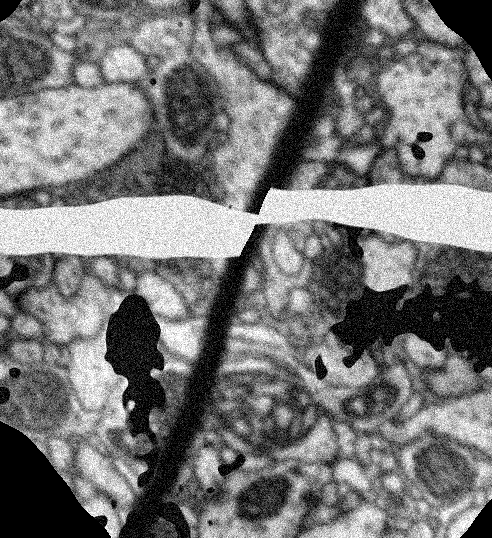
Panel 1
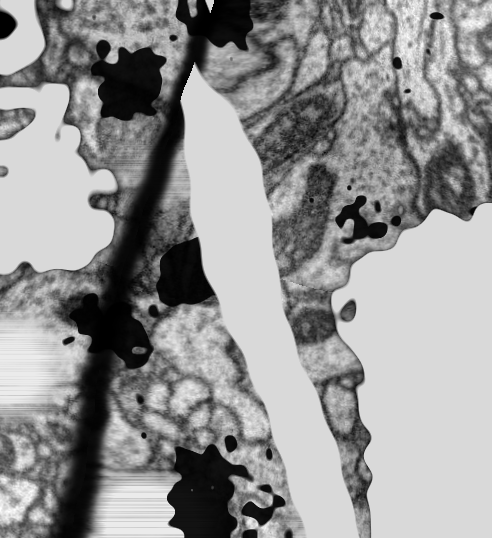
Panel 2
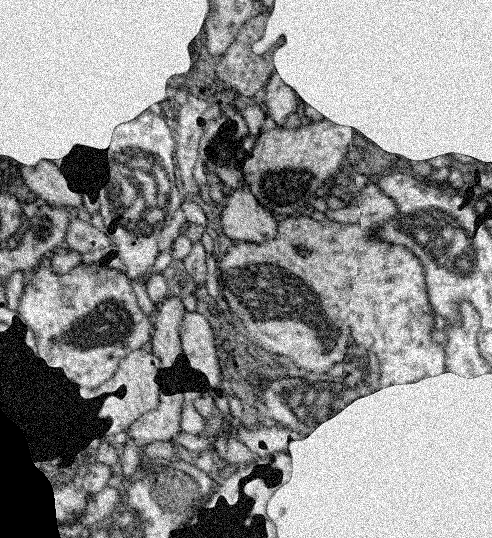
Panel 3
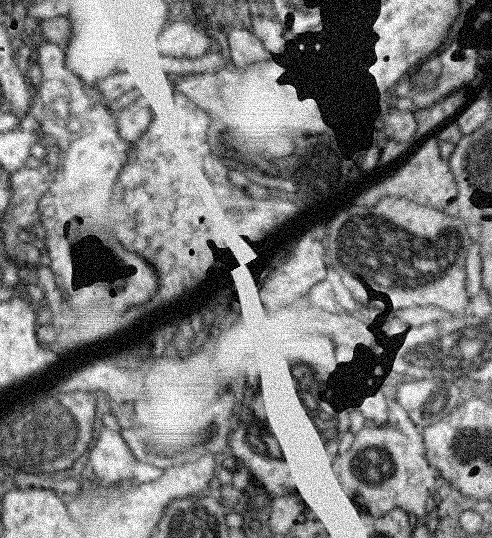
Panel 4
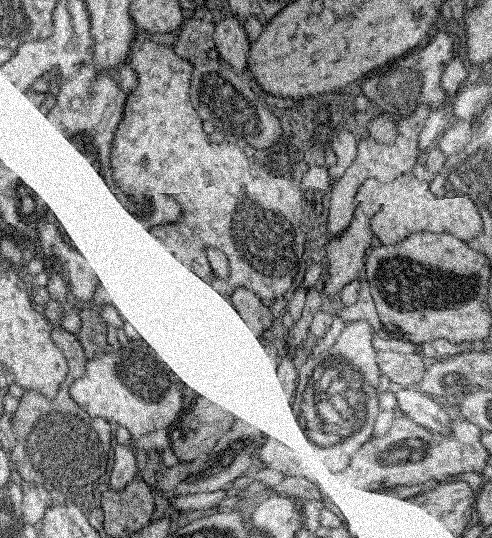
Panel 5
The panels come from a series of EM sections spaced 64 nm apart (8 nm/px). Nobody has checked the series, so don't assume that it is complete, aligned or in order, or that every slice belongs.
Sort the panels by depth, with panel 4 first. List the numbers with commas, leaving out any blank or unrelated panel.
4, 1, 5, 3, 2

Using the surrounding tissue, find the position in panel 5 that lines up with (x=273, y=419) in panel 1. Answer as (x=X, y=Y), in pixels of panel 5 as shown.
(x=333, y=417)

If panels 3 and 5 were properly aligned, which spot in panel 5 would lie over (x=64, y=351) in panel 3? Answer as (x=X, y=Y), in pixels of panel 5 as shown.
(x=459, y=280)

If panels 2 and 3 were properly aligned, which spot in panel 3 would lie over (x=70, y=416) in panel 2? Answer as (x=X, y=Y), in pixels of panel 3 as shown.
(x=62, y=234)

